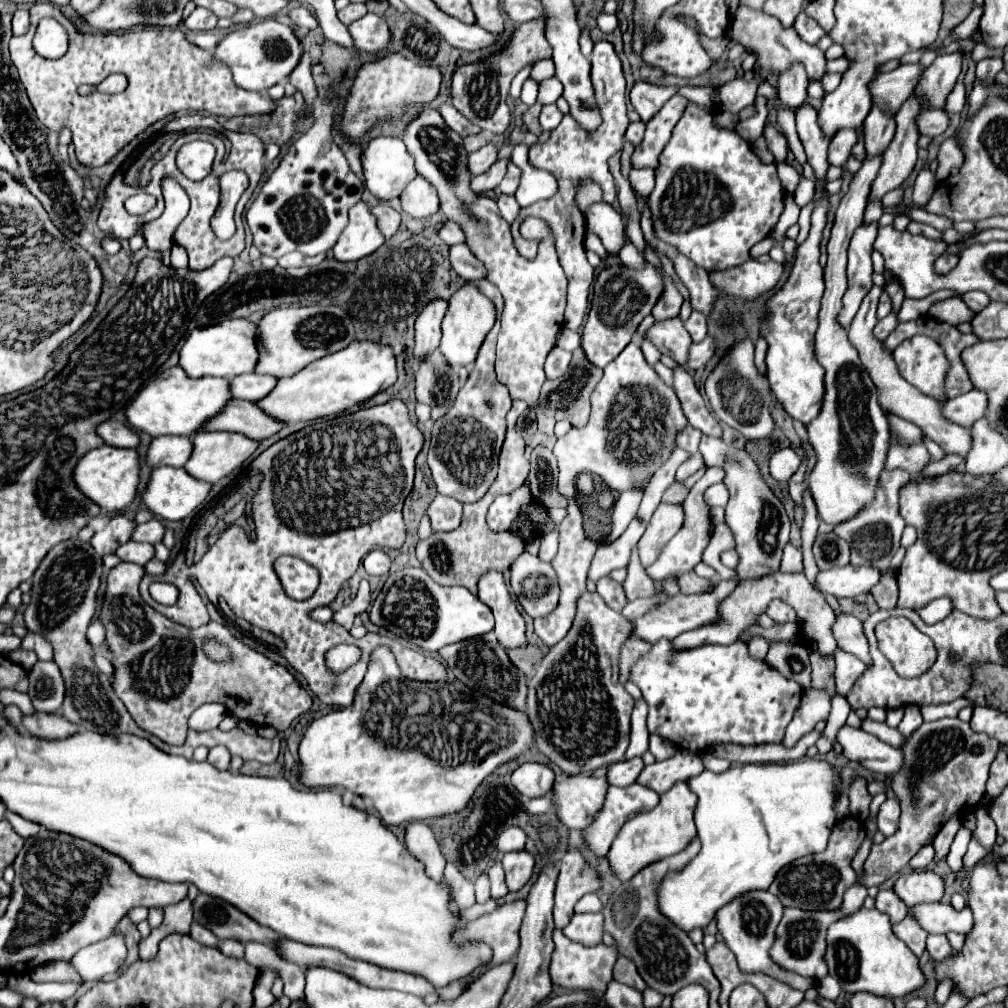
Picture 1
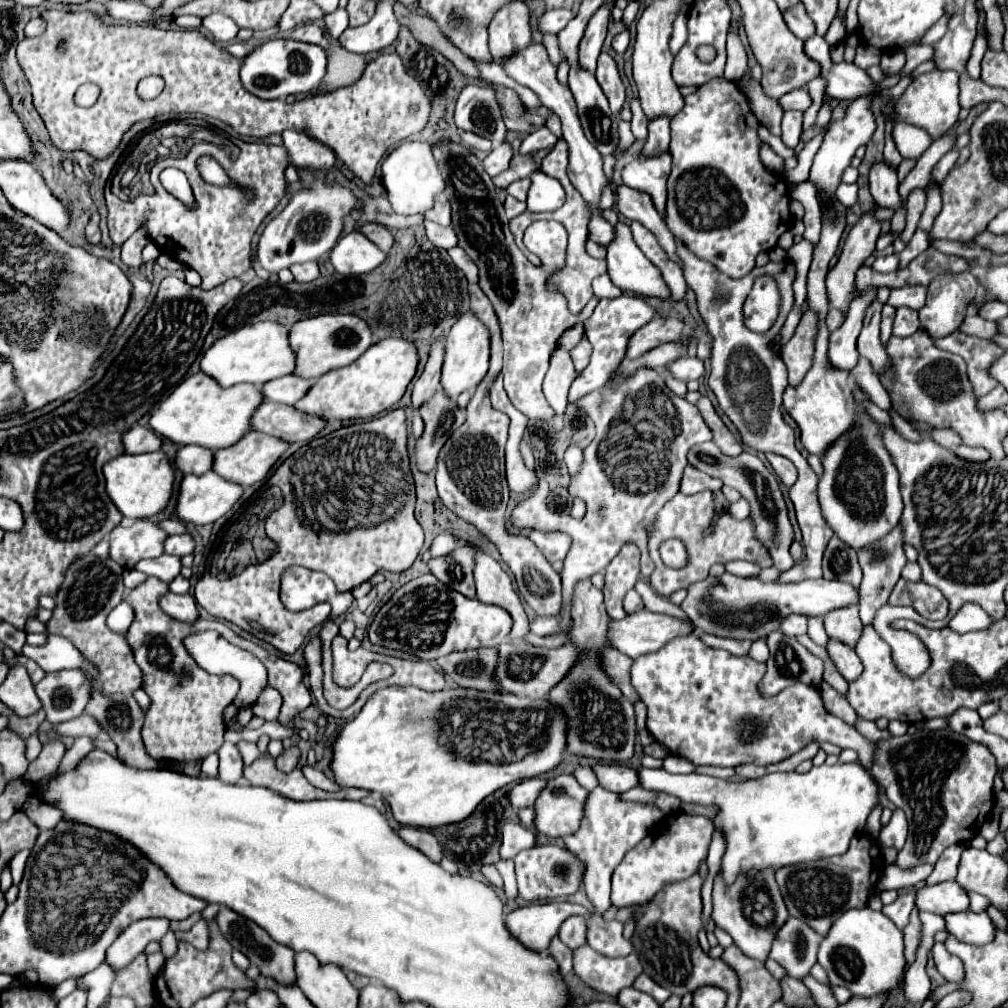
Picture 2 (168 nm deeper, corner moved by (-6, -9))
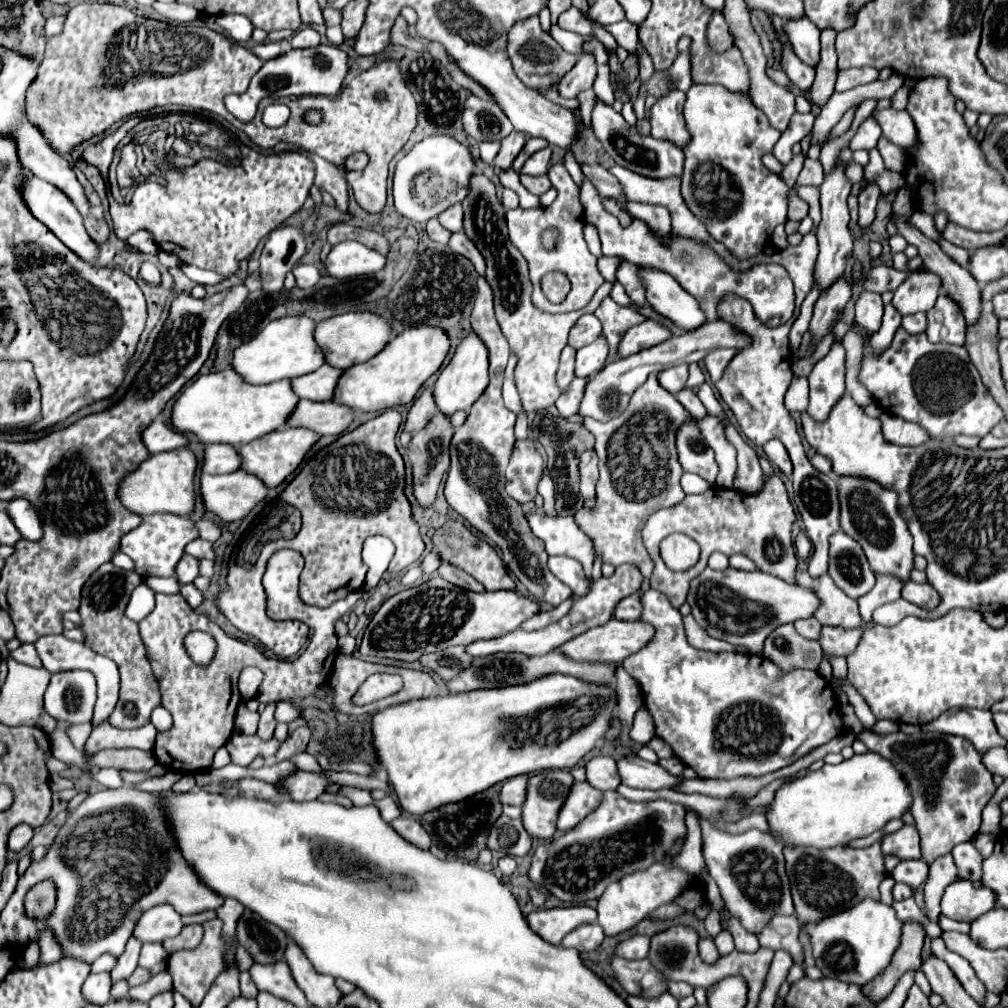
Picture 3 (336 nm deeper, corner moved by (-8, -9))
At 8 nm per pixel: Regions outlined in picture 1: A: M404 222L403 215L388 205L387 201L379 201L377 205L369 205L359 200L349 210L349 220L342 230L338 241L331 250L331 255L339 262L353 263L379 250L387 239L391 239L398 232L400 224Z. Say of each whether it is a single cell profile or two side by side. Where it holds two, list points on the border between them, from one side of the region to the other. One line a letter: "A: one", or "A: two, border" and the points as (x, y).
A: two, border (371, 207), (370, 210), (386, 239)

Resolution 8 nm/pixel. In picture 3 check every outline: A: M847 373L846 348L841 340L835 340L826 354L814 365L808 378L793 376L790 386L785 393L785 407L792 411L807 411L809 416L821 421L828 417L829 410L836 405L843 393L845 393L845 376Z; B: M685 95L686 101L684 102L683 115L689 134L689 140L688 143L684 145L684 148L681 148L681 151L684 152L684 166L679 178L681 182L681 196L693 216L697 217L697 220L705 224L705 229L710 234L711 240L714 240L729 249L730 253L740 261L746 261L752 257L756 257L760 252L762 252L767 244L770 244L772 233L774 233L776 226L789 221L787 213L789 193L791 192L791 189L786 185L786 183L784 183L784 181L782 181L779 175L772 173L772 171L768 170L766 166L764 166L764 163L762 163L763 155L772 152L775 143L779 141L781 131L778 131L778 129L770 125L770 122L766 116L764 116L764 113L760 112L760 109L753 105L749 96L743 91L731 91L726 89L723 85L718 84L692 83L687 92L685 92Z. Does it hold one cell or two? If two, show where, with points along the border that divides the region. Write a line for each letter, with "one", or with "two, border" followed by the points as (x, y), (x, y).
A: two, border (807, 378), (808, 403), (805, 410)
B: one

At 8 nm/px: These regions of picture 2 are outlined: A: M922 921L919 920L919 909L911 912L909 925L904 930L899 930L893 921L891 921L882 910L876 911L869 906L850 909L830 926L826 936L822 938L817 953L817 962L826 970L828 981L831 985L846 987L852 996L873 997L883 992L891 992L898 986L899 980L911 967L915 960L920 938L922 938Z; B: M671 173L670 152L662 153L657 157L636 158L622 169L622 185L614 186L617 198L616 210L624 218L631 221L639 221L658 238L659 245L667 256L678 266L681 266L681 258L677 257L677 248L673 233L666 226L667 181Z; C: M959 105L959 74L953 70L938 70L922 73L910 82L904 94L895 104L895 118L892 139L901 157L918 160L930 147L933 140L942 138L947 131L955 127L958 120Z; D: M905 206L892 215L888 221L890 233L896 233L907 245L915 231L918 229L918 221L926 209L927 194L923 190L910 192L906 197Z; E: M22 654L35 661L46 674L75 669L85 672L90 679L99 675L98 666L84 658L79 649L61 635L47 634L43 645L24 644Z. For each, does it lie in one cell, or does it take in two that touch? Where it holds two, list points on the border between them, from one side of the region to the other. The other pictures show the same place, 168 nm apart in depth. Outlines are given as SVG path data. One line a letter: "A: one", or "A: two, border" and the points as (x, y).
A: two, border (902, 930), (905, 961), (903, 969), (905, 971)
B: two, border (622, 184), (645, 192), (664, 220)
C: two, border (897, 122), (904, 121), (915, 124), (933, 139)
D: two, border (905, 206), (905, 226), (899, 235)
E: one

